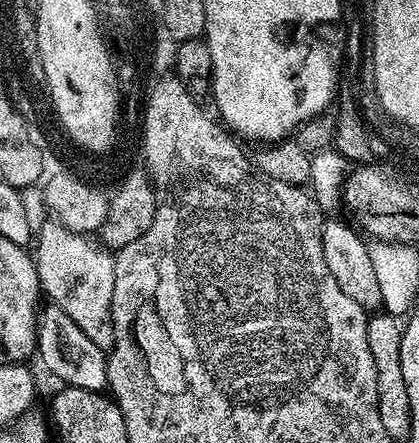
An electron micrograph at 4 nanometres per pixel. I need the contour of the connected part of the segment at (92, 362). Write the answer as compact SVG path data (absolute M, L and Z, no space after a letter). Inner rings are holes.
M51 303L45 304L39 310L36 318L36 353L40 361L57 377L58 380L64 381L65 386L73 385L79 389L89 389L95 393L108 389L108 363L106 360L105 350L99 349L62 311L62 307Z

